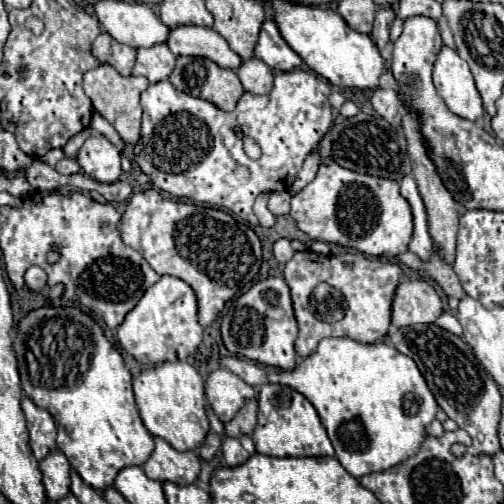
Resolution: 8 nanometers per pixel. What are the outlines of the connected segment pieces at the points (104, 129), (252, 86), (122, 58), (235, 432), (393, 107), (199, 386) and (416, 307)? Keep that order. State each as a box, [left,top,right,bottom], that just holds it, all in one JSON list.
[[90,111,125,152],[236,57,274,95],[92,31,136,75],[226,399,258,437],[372,89,400,127],[132,361,210,451],[392,281,442,325]]

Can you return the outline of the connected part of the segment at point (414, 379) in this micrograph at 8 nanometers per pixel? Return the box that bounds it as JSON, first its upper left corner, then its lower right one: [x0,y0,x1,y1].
[220,337,438,479]

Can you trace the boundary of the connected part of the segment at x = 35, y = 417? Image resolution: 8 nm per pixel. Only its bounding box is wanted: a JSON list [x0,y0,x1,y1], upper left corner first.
[22,397,56,461]

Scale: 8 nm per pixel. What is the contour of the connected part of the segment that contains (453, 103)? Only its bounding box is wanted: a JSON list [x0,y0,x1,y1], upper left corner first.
[432,47,484,121]

